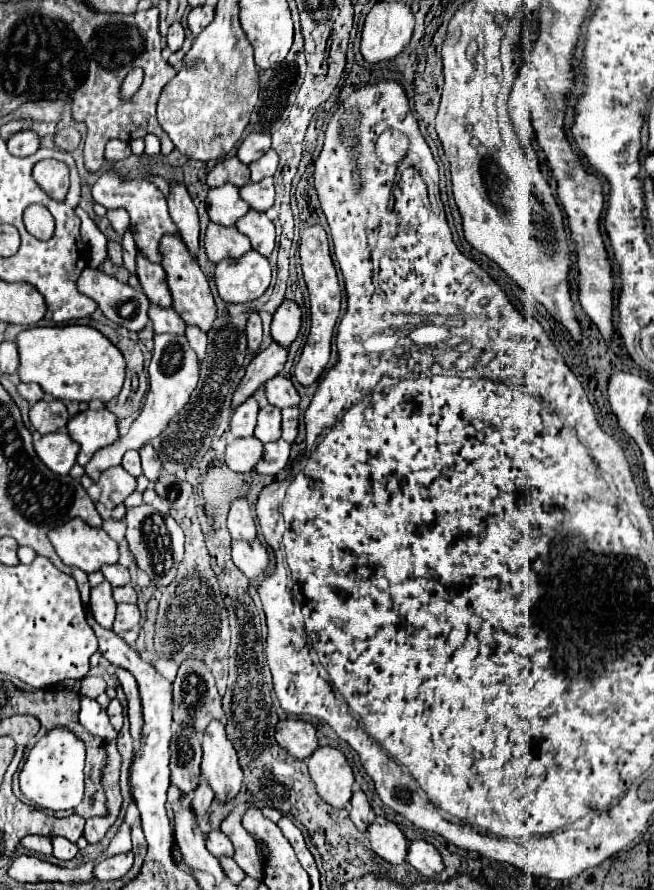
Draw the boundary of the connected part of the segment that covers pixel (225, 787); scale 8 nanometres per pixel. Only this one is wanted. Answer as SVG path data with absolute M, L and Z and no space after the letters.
M210 722L202 738L202 750L202 774L212 786L216 800L226 804L242 786L242 768L222 722Z

